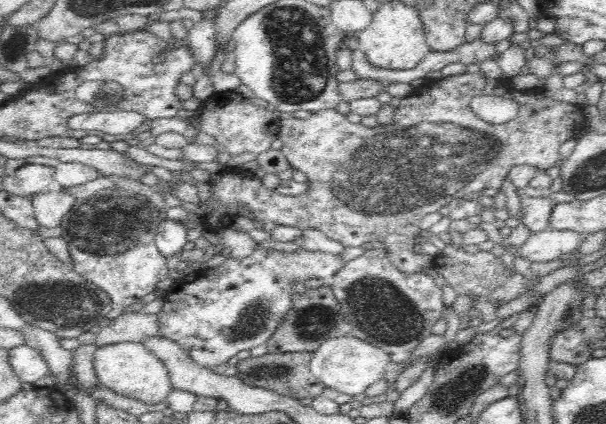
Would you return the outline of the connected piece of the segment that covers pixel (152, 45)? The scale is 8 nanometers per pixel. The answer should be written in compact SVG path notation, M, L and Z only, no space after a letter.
M148 30L123 33L111 36L105 41L105 57L101 61L92 61L83 67L75 66L75 80L102 80L110 82L110 87L123 88L122 100L114 108L117 111L136 112L146 118L135 134L150 130L152 120L176 117L181 110L182 100L176 95L182 76L191 72L195 64L193 50L190 46L180 46L165 54L162 62L154 62L154 56L166 48L167 44Z

